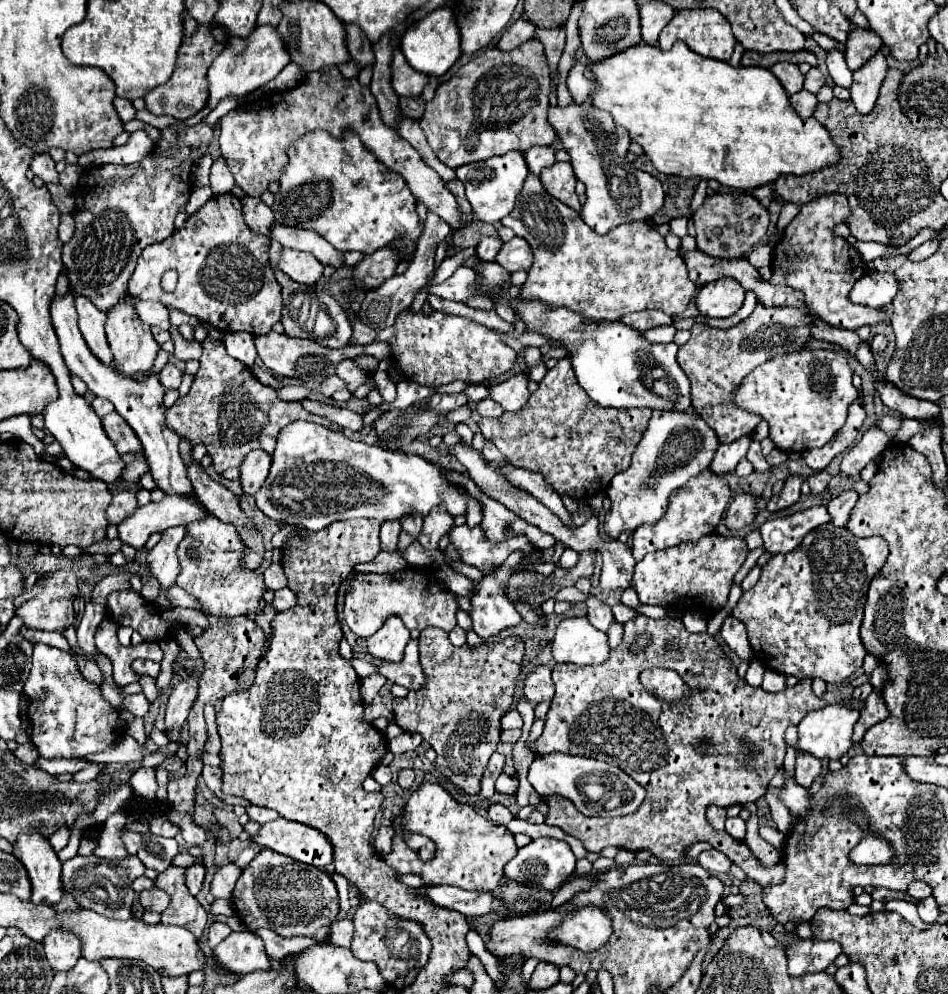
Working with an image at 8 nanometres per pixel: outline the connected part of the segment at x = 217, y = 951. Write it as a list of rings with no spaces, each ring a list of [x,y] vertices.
[[[249,930],[231,932],[219,946],[213,948],[215,960],[235,974],[251,974],[253,970],[271,970],[271,960],[265,954],[263,940]]]

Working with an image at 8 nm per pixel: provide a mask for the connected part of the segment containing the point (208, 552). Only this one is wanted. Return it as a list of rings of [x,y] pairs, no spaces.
[[[213,516],[189,524],[185,538],[177,546],[177,556],[181,564],[177,586],[195,596],[207,614],[217,618],[237,618],[259,612],[259,604],[267,592],[267,586],[259,570],[245,568],[245,542],[235,526],[229,526]]]

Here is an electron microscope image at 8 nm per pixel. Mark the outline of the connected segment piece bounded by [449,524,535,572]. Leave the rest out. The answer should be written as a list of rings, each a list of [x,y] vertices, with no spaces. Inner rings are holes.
[[[467,524],[457,526],[449,532],[449,542],[453,544],[453,548],[459,552],[461,560],[465,564],[471,564],[479,570],[493,570],[497,566],[501,566],[507,556],[515,550],[521,550],[525,556],[529,556],[535,548],[527,542],[525,536],[513,538],[513,540],[505,540],[501,544],[491,544],[485,536],[481,528],[467,528]]]

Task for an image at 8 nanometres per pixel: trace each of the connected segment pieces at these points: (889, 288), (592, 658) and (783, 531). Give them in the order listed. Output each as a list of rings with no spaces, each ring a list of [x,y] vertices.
[[[871,272],[861,278],[849,292],[851,302],[865,304],[871,308],[883,308],[893,302],[899,290],[897,276],[893,272]]]
[[[563,618],[551,642],[555,662],[601,664],[609,658],[607,634],[589,624],[587,618]]]
[[[813,506],[803,512],[795,512],[791,516],[777,516],[773,520],[767,520],[759,526],[763,536],[763,546],[769,552],[791,552],[801,544],[807,532],[813,528],[831,522],[831,516],[827,514],[825,506]]]

